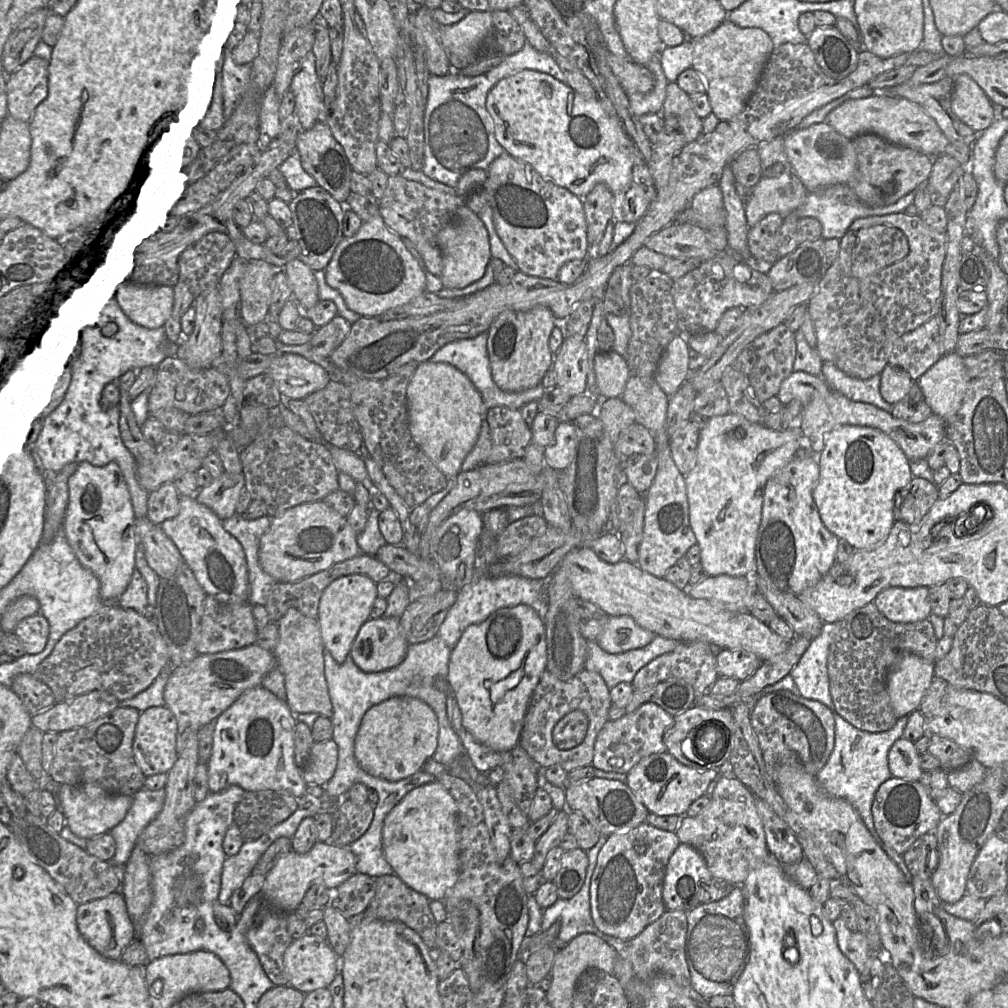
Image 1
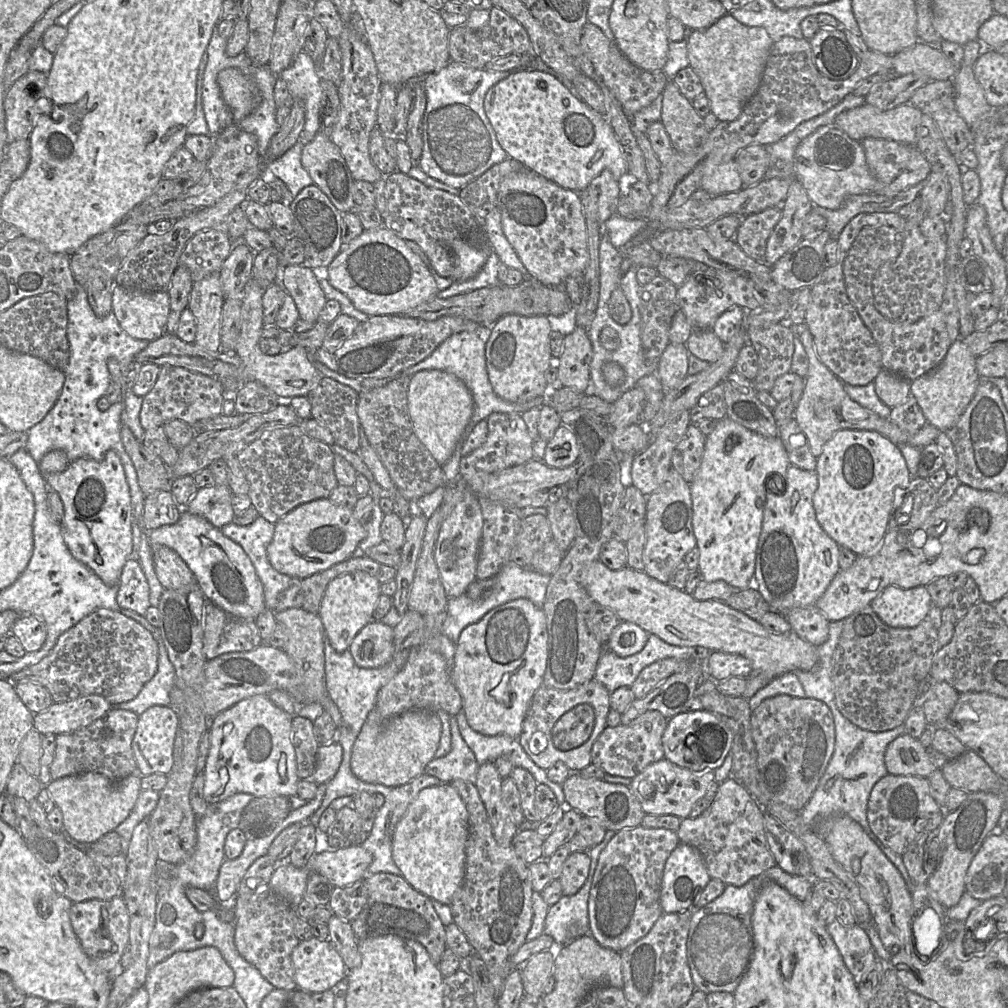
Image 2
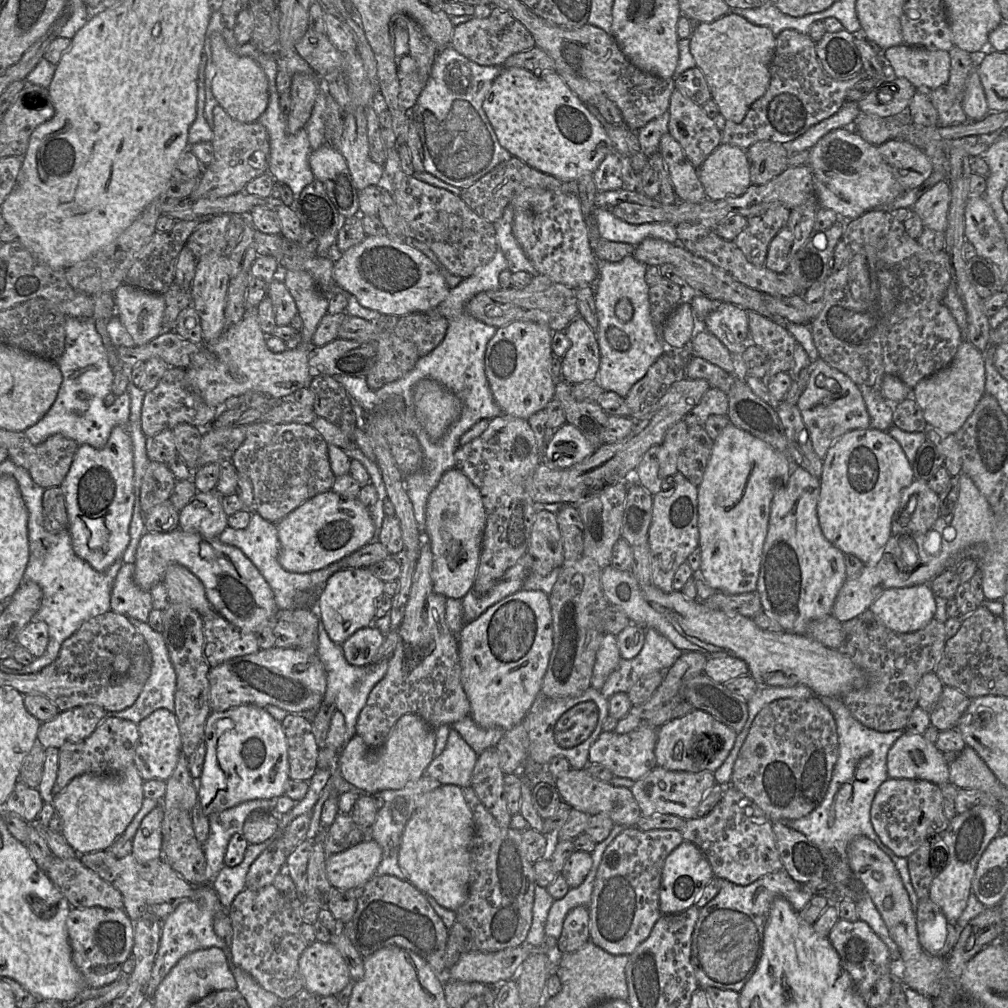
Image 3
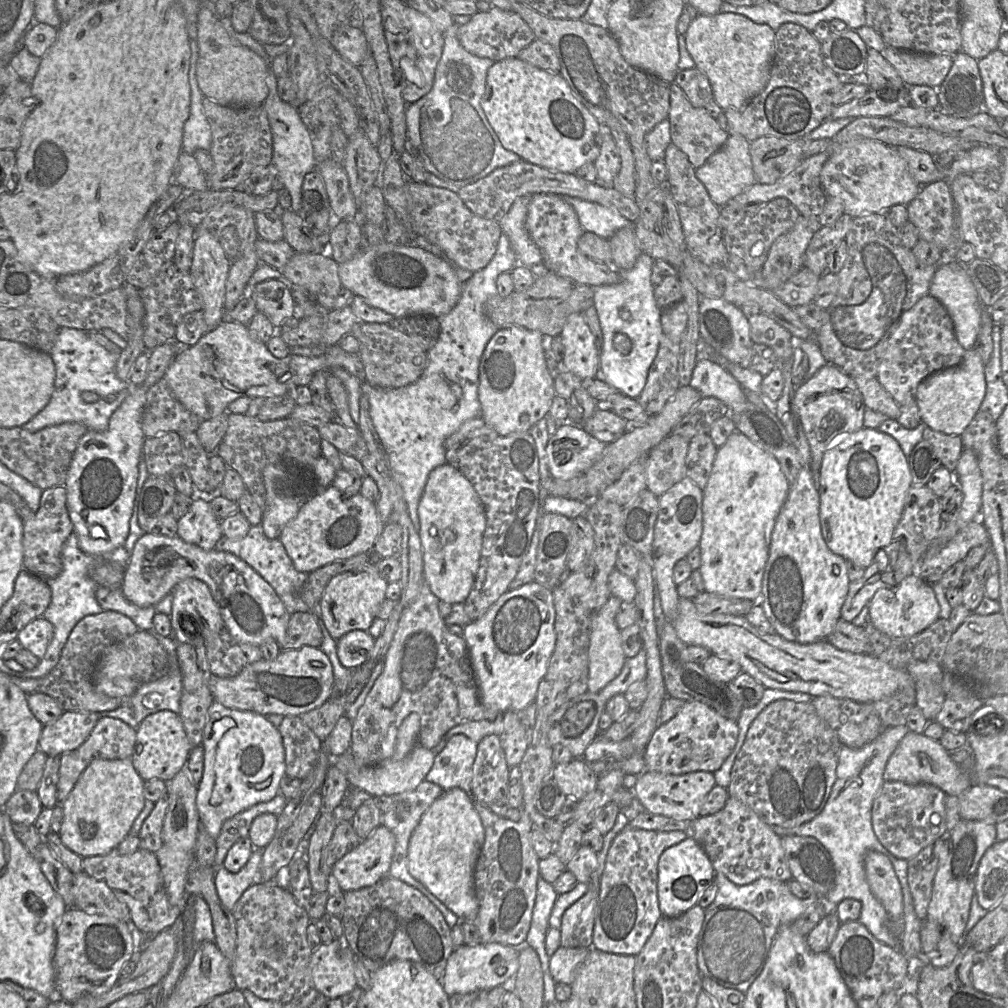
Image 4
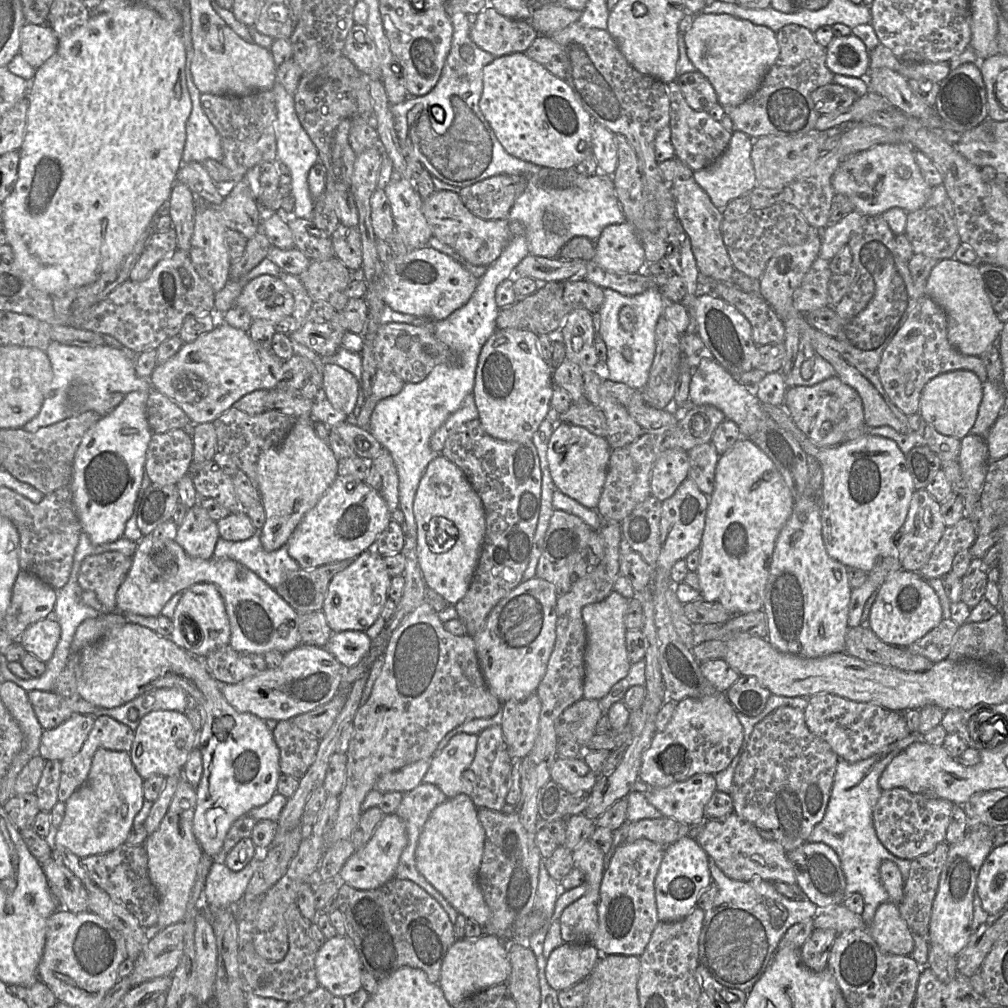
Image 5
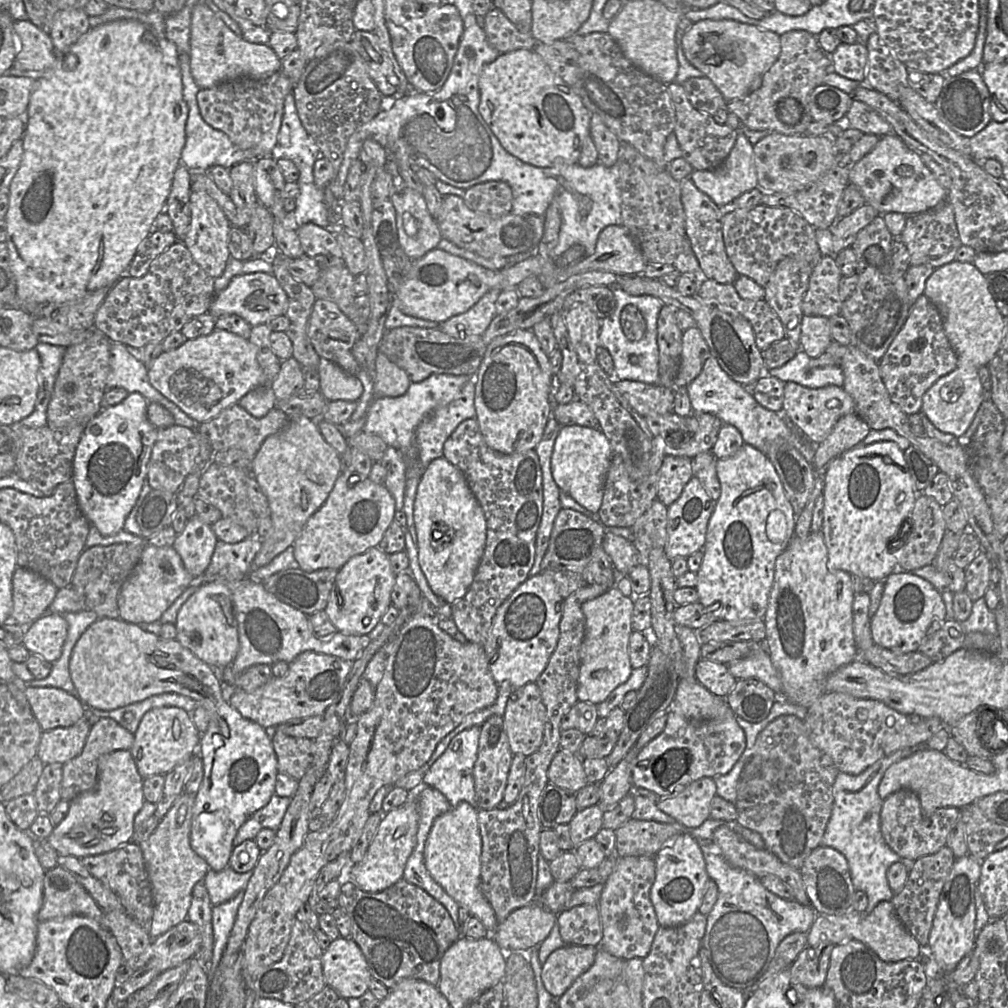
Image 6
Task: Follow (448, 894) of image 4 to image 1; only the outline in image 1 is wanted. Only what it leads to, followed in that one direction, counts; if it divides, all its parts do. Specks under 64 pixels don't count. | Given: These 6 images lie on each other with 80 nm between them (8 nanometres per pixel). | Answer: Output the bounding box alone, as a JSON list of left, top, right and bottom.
[382,781,459,900]

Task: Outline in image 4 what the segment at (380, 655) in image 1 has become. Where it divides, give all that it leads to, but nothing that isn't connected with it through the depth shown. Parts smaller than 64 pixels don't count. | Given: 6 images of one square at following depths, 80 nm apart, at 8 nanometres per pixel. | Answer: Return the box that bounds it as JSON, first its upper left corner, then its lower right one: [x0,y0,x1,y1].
[337,630,375,669]

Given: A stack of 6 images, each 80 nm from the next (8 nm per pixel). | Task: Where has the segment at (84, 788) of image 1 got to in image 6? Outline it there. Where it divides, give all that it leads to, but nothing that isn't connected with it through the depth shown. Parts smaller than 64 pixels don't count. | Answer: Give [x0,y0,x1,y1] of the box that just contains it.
[47,750,144,859]

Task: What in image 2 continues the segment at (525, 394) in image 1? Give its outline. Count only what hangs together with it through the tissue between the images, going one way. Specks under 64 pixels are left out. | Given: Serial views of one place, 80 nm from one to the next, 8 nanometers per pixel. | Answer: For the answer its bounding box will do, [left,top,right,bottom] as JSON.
[403,326,545,434]

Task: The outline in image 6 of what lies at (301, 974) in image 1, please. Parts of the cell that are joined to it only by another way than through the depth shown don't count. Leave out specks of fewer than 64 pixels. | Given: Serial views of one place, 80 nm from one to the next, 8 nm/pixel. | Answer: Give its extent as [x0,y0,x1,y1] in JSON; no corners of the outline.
[322,936,372,998]

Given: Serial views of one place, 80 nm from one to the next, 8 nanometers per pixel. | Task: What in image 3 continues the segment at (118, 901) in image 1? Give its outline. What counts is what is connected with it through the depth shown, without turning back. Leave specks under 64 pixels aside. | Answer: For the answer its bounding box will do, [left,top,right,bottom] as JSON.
[67,908,134,988]

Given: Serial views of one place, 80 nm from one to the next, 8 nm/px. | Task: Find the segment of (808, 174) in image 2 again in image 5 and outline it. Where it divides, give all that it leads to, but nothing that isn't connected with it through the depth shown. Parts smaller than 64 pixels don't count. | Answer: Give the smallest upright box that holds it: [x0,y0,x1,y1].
[831,142,932,216]

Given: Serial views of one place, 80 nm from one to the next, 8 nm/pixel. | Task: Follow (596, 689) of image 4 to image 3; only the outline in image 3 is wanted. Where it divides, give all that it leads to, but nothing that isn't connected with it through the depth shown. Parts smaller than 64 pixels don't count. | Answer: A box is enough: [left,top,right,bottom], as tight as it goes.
[590,633,621,690]

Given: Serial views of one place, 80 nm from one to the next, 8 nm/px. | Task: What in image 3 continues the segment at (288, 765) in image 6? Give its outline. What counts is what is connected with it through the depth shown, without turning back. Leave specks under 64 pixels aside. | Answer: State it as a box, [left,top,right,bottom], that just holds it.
[281,713,320,783]

